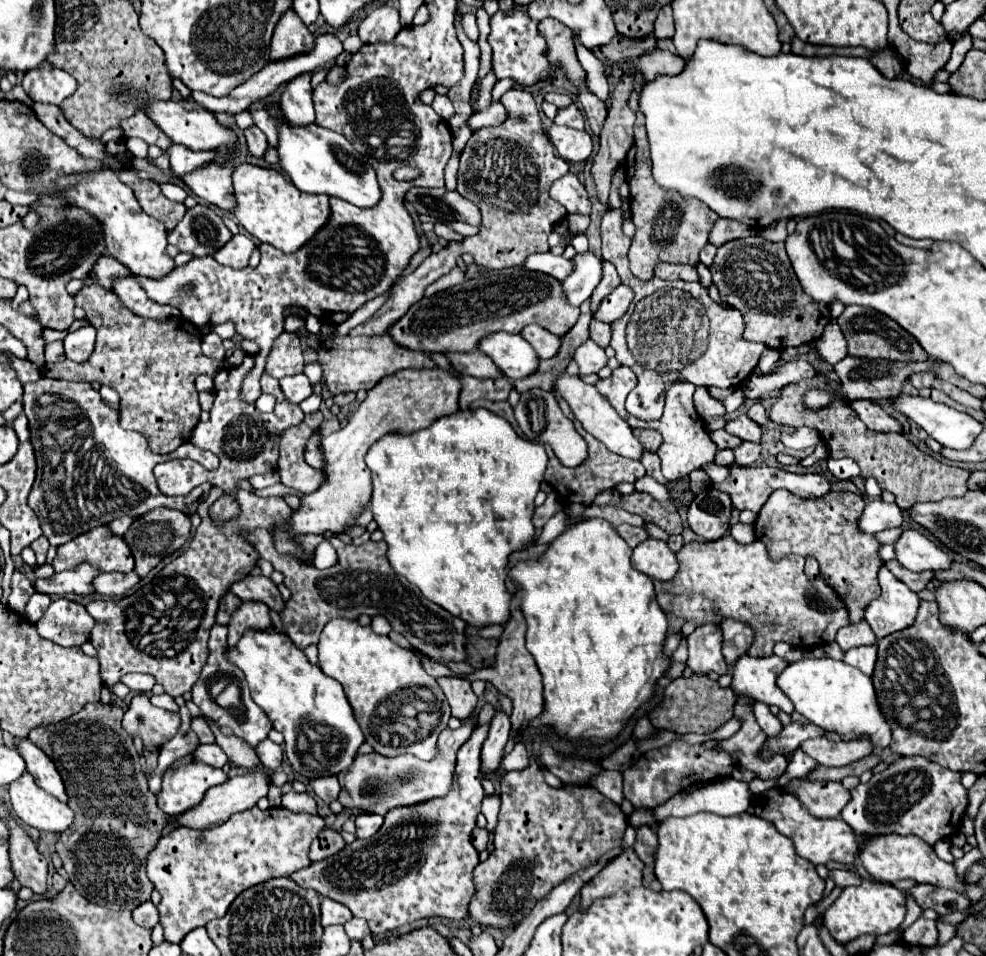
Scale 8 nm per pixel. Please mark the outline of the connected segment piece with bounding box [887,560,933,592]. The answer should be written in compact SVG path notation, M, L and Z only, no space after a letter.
M889 560L887 568L895 574L895 578L899 578L903 584L907 584L913 592L919 592L925 588L925 584L933 578L933 572L925 570L925 572L911 572L905 566L897 564L897 560Z

